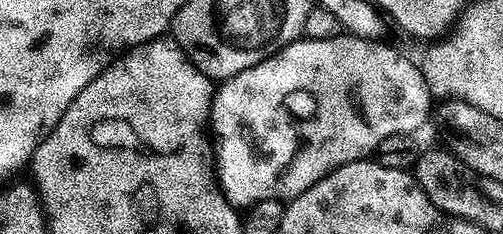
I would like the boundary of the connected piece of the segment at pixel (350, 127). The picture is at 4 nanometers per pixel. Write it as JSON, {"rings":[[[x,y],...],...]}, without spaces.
{"rings":[[[342,35],[335,39],[298,39],[283,47],[278,53],[272,53],[267,59],[255,63],[255,67],[247,67],[239,71],[239,75],[227,77],[216,86],[217,94],[211,97],[211,137],[215,142],[215,168],[217,181],[221,184],[223,195],[238,210],[244,211],[250,205],[263,203],[263,199],[275,199],[282,203],[288,203],[293,198],[303,195],[307,187],[319,183],[331,171],[343,167],[347,163],[364,161],[372,158],[373,153],[379,147],[382,139],[387,135],[399,135],[400,133],[416,134],[431,117],[431,94],[420,68],[413,65],[397,49],[384,45],[384,40],[370,39],[367,37],[355,37]]]}

